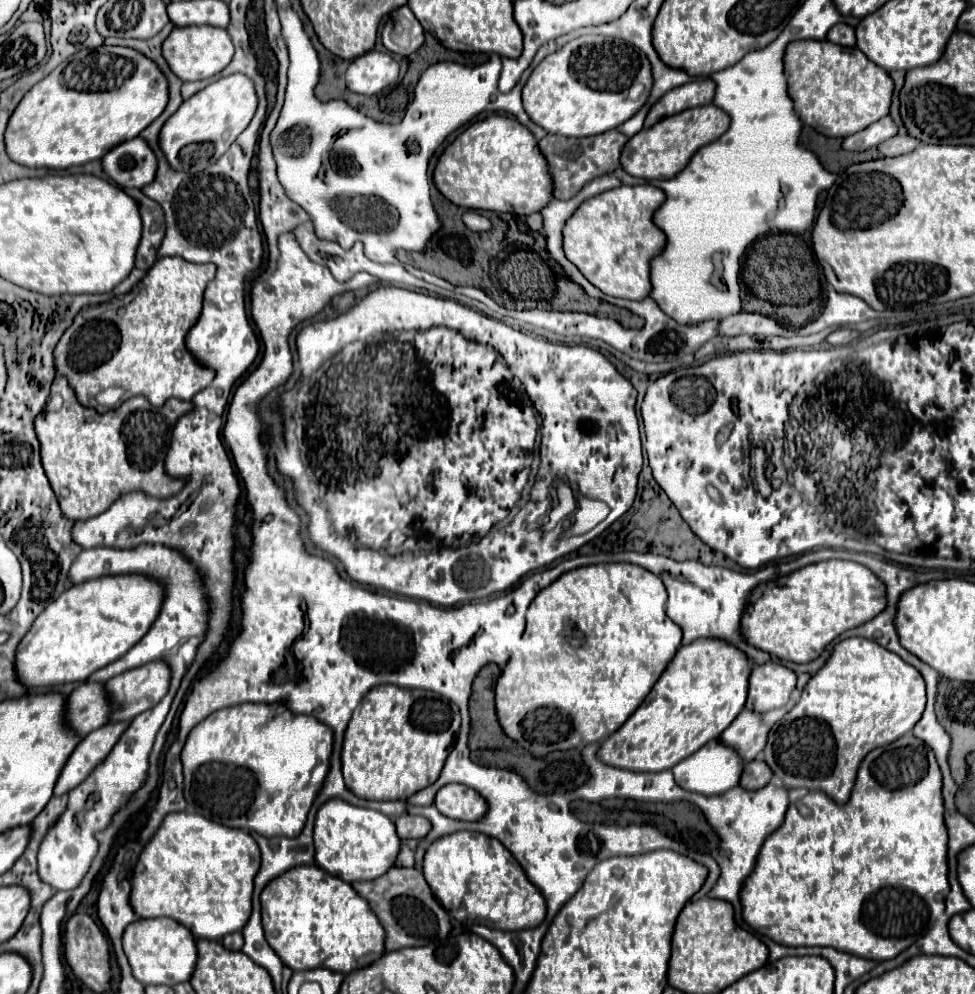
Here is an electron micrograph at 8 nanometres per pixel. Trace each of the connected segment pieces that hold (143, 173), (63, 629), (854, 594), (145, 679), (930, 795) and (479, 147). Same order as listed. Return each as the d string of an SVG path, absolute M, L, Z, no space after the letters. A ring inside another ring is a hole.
M137 136L105 154L103 168L121 188L143 188L157 174L157 156L147 140Z
M145 574L101 576L71 586L55 602L51 602L41 612L41 616L37 616L37 620L33 622L33 630L29 630L25 640L21 640L21 644L17 646L17 676L21 676L21 682L25 682L25 686L55 686L87 680L95 670L121 658L149 632L161 612L163 600L165 584Z
M827 560L757 586L741 620L741 630L753 646L777 658L811 662L839 634L873 620L885 608L885 584L867 566L847 560Z
M153 660L149 664L143 664L143 666L137 666L133 670L127 670L111 680L105 682L105 688L109 690L111 694L111 700L113 700L113 718L111 722L117 722L117 720L129 720L129 718L135 718L137 714L153 708L155 704L161 702L161 698L169 692L169 682L171 682L171 668L165 660Z
M911 732L901 736L899 740L895 740L889 746L883 748L875 748L873 752L869 752L865 756L865 760L861 762L861 770L857 774L857 782L855 788L851 792L851 798L847 804L837 804L833 798L829 798L825 792L809 792L805 798L801 798L799 802L791 804L787 814L785 814L785 822L779 830L775 830L763 844L761 854L757 858L757 866L753 870L753 874L745 880L743 890L741 890L741 904L743 904L743 918L747 924L751 924L759 934L765 934L769 938L773 938L775 942L783 944L783 946L831 946L837 948L841 952L849 952L861 958L869 958L869 960L891 960L897 954L901 954L903 950L907 950L913 942L917 942L931 926L933 922L941 916L941 912L945 912L945 900L949 896L949 866L947 866L947 826L943 820L943 778L941 778L941 770L937 764L937 756L935 752L923 744L923 740L919 740L917 736L913 736ZM773 926L779 926L777 936L773 936Z
M489 116L475 124L471 124L447 150L439 156L435 174L435 186L441 190L445 198L453 204L473 210L491 210L499 214L513 214L513 216L529 216L541 212L555 196L553 196L553 176L545 154L537 146L537 138L529 132L523 124L509 116Z

